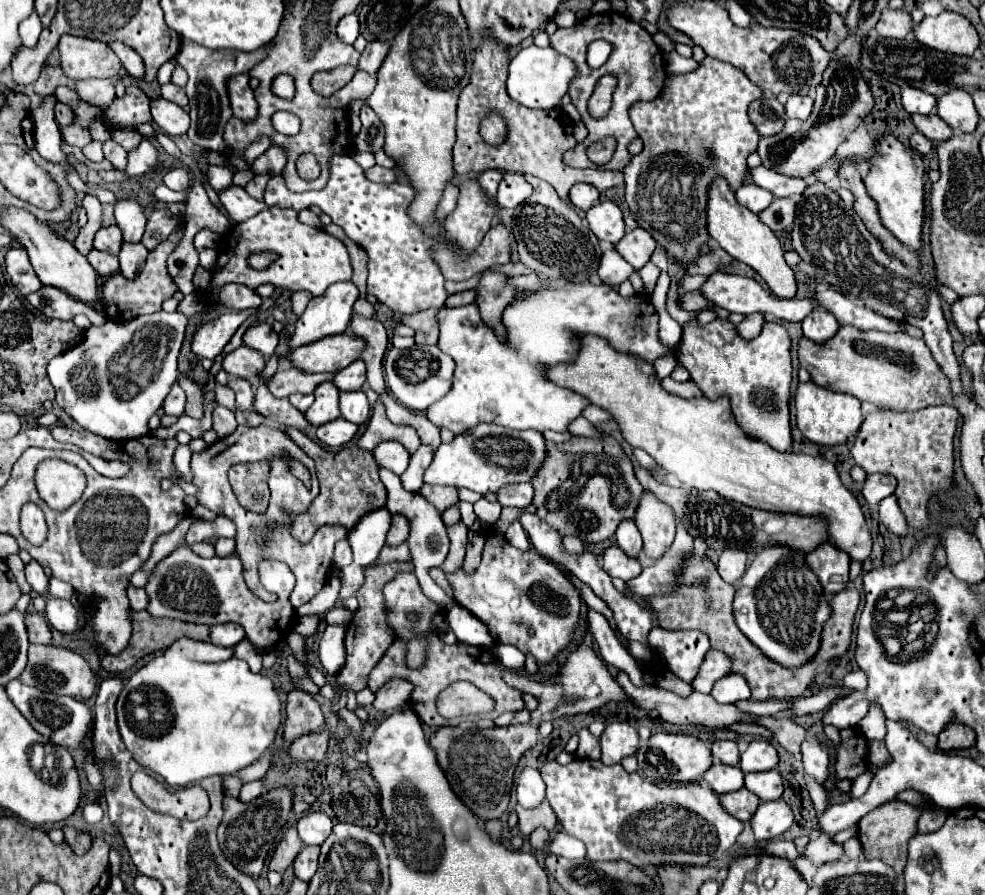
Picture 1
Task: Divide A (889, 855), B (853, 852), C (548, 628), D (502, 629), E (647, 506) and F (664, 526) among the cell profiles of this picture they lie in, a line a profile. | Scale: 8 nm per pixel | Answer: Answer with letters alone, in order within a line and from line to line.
A
B
C D
E F

